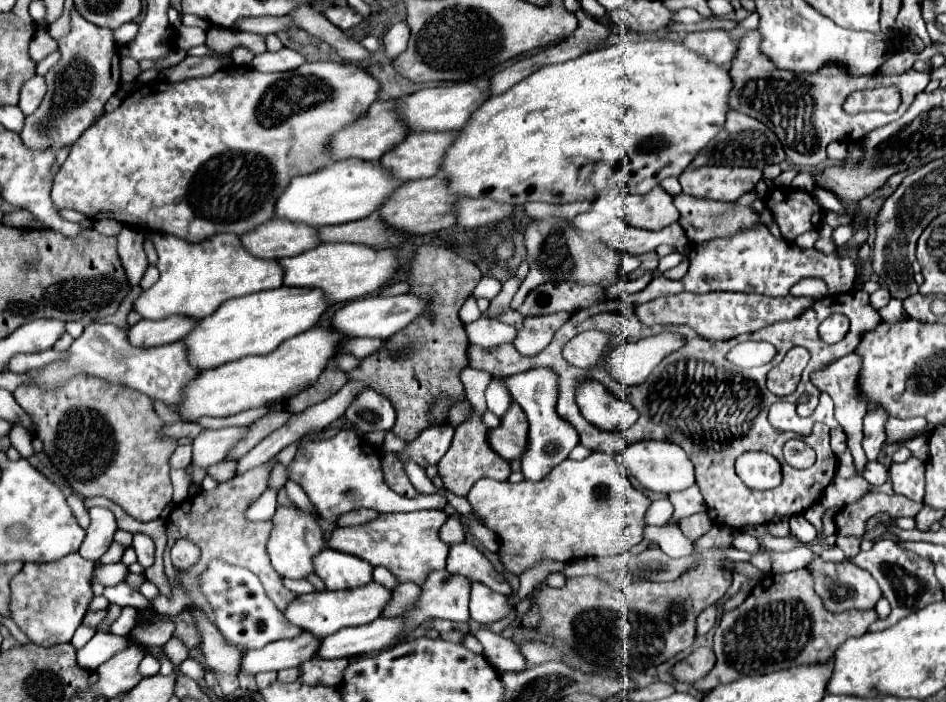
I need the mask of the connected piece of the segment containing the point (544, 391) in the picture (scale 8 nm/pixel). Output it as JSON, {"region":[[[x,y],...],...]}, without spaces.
{"region":[[[532,368],[528,372],[520,372],[514,376],[500,378],[508,394],[514,398],[516,404],[524,410],[530,422],[530,434],[528,434],[528,450],[522,458],[522,474],[530,482],[544,480],[549,472],[558,466],[562,460],[568,458],[570,450],[580,442],[578,432],[556,414],[556,374],[546,368]]]}

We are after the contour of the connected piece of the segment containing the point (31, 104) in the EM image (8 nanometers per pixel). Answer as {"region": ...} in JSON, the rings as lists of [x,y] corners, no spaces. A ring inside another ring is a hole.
{"region":[[[42,76],[30,78],[30,80],[22,86],[22,92],[20,92],[20,104],[18,104],[20,110],[22,110],[26,116],[32,114],[32,112],[40,106],[44,94],[46,94],[46,82],[44,82],[44,78],[42,78]]]}

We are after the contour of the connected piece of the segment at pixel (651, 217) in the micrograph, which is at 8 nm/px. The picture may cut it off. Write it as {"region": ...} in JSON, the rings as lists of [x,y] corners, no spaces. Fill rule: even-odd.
{"region":[[[660,186],[642,196],[626,194],[626,200],[616,214],[626,224],[644,230],[660,230],[662,226],[668,226],[680,218],[672,196]]]}

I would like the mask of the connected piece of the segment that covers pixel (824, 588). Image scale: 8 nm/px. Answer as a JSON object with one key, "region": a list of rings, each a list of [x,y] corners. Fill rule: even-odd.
{"region":[[[816,554],[816,556],[812,558],[812,562],[806,564],[806,570],[808,570],[808,572],[812,574],[812,578],[814,578],[814,592],[820,596],[824,608],[830,610],[830,612],[842,612],[842,610],[848,610],[848,608],[850,608],[850,610],[852,610],[852,608],[858,608],[858,610],[874,608],[876,602],[878,602],[878,598],[882,596],[882,592],[878,590],[878,582],[874,582],[874,578],[872,578],[866,570],[854,566],[854,564],[848,562],[848,560],[836,562],[836,566],[834,566],[834,564],[830,566],[830,562],[822,560],[822,558]]]}

